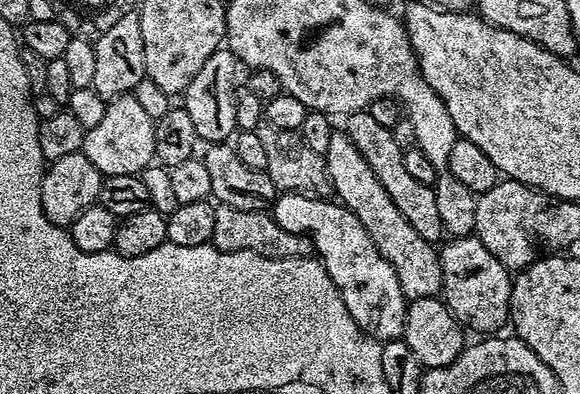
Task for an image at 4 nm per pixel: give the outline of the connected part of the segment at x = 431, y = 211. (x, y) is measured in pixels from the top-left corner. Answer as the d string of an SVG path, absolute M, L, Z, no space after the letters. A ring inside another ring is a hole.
M367 110L347 117L346 124L348 124L346 135L350 138L350 142L354 142L354 146L358 146L358 154L366 158L370 170L374 170L374 178L378 178L378 182L382 182L383 188L386 189L386 194L390 194L390 202L398 206L398 211L406 217L406 222L410 222L410 226L421 238L426 238L426 242L431 244L439 245L445 239L446 233L441 213L437 209L433 185L417 182L407 172L404 149L399 148L394 142L392 129L377 123L377 120L373 119Z

